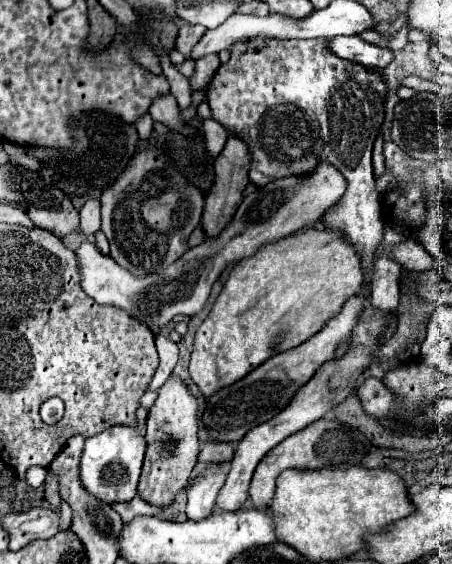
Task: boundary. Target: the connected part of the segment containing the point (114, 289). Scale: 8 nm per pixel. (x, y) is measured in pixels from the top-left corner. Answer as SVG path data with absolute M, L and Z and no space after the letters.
M320 162L314 174L306 178L282 178L270 182L242 200L232 220L216 238L206 238L202 244L186 250L172 266L168 266L168 270L152 274L148 278L136 278L128 274L128 270L118 266L110 256L100 254L94 244L84 242L76 250L82 266L82 288L102 306L116 306L138 318L148 328L164 328L176 314L194 316L204 308L212 284L220 278L230 260L240 262L248 256L254 256L260 246L274 244L308 224L312 226L316 218L320 218L320 214L324 214L324 210L332 206L332 202L336 202L340 194L344 194L344 190L346 182L342 174L332 170L326 162Z

